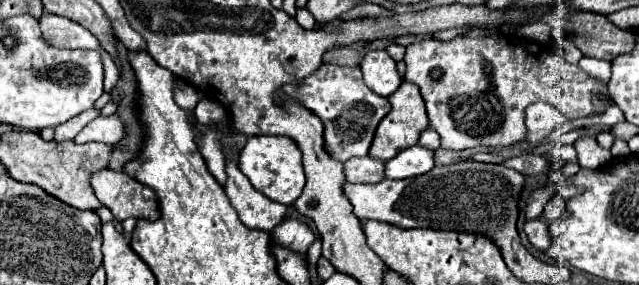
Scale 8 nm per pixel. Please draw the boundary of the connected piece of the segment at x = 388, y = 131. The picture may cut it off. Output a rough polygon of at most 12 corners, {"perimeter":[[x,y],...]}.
{"perimeter":[[404,81],[390,97],[370,157],[388,161],[428,129],[420,87]]}

